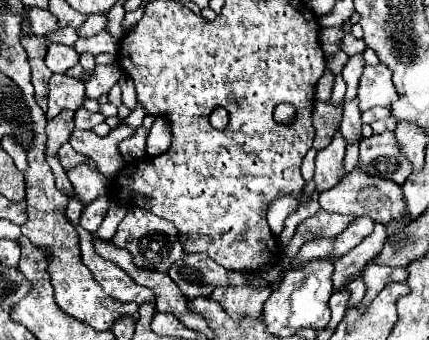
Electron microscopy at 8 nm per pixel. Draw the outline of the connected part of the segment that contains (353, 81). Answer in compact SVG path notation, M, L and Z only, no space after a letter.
M361 54L357 56L351 56L347 66L343 68L343 78L347 82L347 94L345 94L345 100L351 100L357 96L357 86L359 86L359 78L363 74L363 66L365 66L365 60Z

